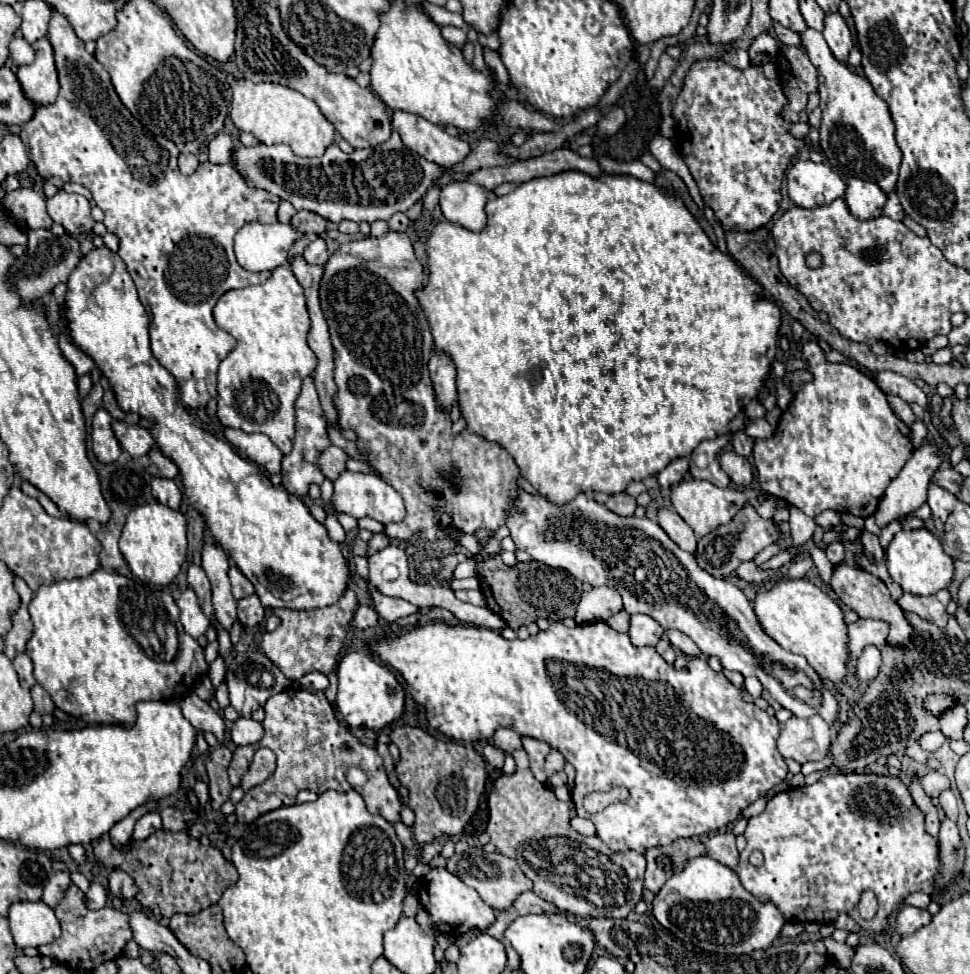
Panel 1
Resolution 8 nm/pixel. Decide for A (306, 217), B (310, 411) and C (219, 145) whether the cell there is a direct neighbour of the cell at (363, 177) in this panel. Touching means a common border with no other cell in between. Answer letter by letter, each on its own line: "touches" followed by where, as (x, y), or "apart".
A: touches (316, 213)
B: apart
C: touches (231, 153)

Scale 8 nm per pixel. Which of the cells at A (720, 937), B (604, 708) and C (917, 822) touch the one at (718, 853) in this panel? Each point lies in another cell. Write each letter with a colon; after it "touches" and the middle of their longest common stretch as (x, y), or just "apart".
A: touches (720, 862)
B: touches (712, 833)
C: touches (738, 861)

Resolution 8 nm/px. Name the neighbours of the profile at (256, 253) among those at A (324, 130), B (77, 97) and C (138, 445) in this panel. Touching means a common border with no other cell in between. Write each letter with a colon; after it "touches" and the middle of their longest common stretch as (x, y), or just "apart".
A: apart
B: touches (234, 252)
C: apart

